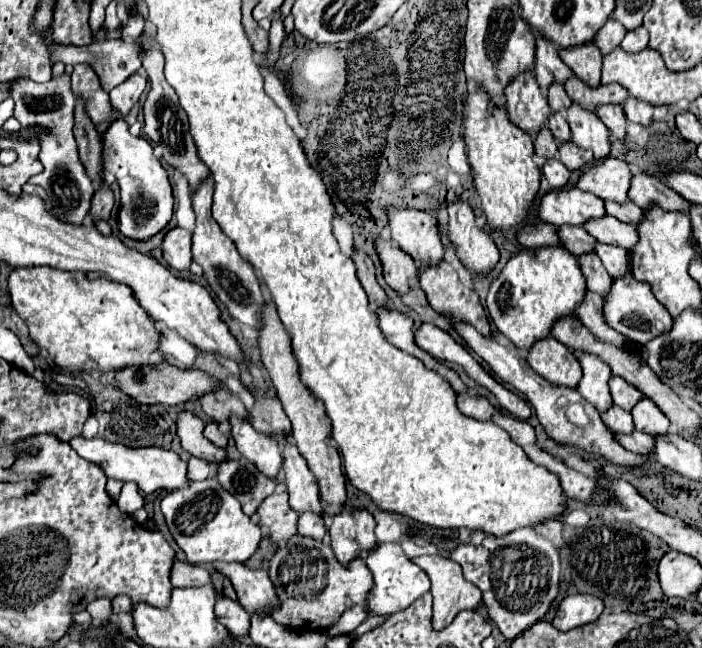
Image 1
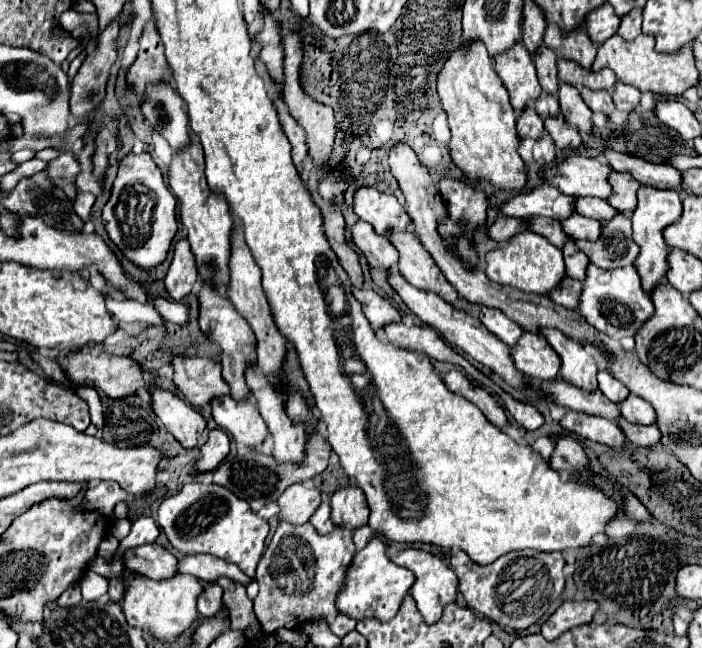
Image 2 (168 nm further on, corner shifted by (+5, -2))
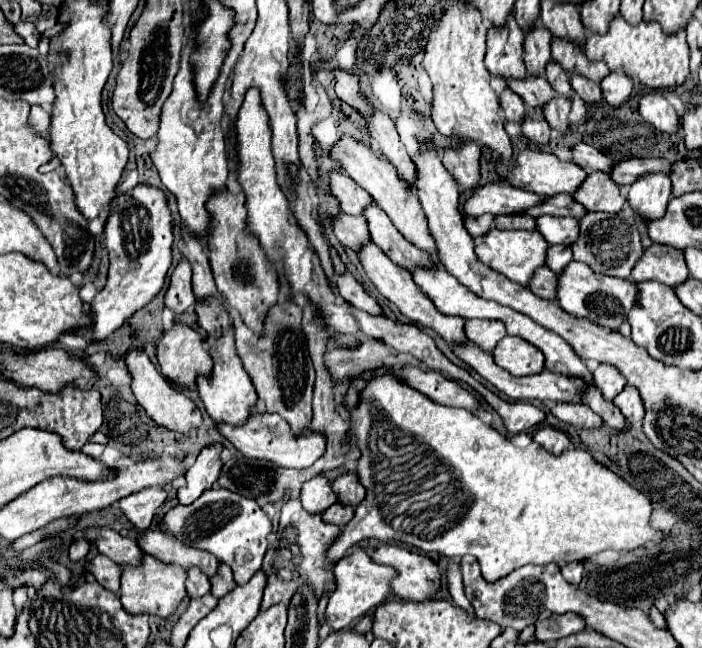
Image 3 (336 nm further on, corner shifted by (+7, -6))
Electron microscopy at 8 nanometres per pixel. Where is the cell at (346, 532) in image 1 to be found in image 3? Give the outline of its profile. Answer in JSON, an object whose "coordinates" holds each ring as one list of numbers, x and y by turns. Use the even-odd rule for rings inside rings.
{"coordinates":[[345,472,333,480,333,490,339,494,339,502,357,506,365,498,365,486,355,472]]}

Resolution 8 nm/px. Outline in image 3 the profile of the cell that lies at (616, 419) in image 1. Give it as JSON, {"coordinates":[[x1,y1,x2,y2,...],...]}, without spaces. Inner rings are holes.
{"coordinates":[[453,344,451,346,451,350,453,350,453,354,457,356,457,358,461,358,465,364,469,364,481,378,485,378,489,384,493,384,499,392,503,392,505,396,509,396,509,398,513,398,513,400,539,400,539,402,577,402,579,400,579,388,575,386,575,382,571,380,571,378,567,378,567,376,561,376,561,374,553,374,553,372,549,372,549,370,543,370,541,374,533,374,533,376,511,376,507,370,503,370,503,368,499,368,495,362,493,362,493,356,491,354,487,354,487,352,483,352,483,350,479,350,477,346,473,346,473,344]]}

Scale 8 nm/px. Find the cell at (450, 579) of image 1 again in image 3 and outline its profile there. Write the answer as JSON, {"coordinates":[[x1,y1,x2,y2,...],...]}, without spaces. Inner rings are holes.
{"coordinates":[[385,542,375,548,371,560,397,570,397,578,391,582,391,592,401,600,423,602,441,588,439,568,427,554]]}

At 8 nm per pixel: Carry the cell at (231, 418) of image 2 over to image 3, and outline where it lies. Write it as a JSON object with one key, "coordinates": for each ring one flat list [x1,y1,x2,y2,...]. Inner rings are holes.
{"coordinates":[[203,298,203,300,197,300,195,314,197,314,197,324,207,334,209,352,211,352,211,358,213,358,213,372,209,376,197,378,197,392,203,400,209,416,215,422,229,422,233,426,241,426,247,420,251,406,257,402,257,394,255,394,255,386,253,386,249,374,243,370,243,364,239,362,229,312,227,312,227,308,223,306,221,300]]}

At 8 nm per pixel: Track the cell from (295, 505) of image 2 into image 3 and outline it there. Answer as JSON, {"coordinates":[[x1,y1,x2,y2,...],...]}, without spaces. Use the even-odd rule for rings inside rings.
{"coordinates":[[315,476,313,480,303,484,301,502,303,502,303,508,309,512,323,512,337,502,337,494,333,492,329,478]]}

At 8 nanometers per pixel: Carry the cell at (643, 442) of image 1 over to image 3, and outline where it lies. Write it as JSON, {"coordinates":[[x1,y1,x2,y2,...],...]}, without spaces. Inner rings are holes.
{"coordinates":[[559,402,551,408,551,414,575,428,599,428,603,424,603,420,581,402]]}

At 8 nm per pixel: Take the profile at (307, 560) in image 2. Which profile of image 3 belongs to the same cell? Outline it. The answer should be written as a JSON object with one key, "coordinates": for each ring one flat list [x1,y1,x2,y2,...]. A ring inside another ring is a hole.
{"coordinates":[[289,498,283,508,281,508,281,522,279,522,279,530,277,530,277,540,269,546,265,560,263,560,263,570,267,574,267,588,263,594,263,602,261,602,261,610,267,610,269,606,283,602,289,604,293,592,303,586,309,584,315,590,315,596,321,598,323,590,329,590,329,594,335,588,335,578,331,574,331,564,327,562,327,546,339,536,339,526,335,524,327,524,321,518,321,512,311,514,307,510,303,510,299,498]]}

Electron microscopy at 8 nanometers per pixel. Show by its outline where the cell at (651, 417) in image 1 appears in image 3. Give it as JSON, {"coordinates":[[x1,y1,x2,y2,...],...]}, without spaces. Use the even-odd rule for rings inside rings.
{"coordinates":[[625,386,623,392,615,396,613,404,623,412,623,416,625,416,631,424,643,420,645,408,643,408,641,396,639,396,639,390,635,390,635,386]]}

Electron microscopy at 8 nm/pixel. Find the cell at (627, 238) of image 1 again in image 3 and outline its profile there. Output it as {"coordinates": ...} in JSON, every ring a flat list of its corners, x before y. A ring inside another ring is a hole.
{"coordinates":[[539,216,535,220,535,230,549,244,573,244,579,236,579,222,575,218,555,218,555,216]]}

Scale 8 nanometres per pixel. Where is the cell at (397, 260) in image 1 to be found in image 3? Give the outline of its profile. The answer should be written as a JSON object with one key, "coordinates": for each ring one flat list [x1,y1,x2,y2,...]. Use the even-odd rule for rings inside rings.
{"coordinates":[[337,214,333,218,333,232,337,240,351,250,359,250,365,242,369,242,367,220,363,220,363,216]]}

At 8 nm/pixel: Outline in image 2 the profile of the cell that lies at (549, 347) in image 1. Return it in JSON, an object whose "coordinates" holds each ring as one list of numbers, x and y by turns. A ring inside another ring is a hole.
{"coordinates":[[525,332,519,338,511,356,515,360,517,370,531,380,545,382,559,376,561,358,557,358,557,352,539,334]]}

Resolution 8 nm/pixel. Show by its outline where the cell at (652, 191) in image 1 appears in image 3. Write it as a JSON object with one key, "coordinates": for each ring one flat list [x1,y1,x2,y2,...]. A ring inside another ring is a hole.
{"coordinates":[[607,172,587,174,583,186,579,186,579,190,571,196,575,196,575,202,579,202,585,210,601,210,611,214,619,212,625,204,625,196]]}

